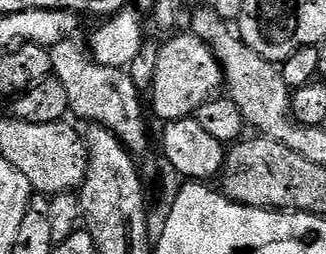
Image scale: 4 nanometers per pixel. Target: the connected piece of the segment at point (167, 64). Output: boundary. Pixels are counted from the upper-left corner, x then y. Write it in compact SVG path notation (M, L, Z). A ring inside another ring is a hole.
M191 32L177 34L162 45L159 52L159 65L155 68L155 80L151 97L151 114L161 118L162 123L174 122L180 118L196 115L197 110L208 98L214 97L222 89L221 65L203 40Z

